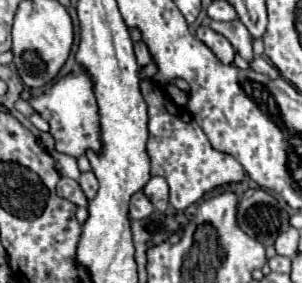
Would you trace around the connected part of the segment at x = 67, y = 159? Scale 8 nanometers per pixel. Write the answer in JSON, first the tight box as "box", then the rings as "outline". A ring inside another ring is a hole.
{"box":[52,152,80,180],"outline":[[[52,152],[52,158],[56,162],[56,168],[62,176],[68,176],[68,178],[74,178],[78,180],[80,178],[80,170],[78,170],[78,164],[76,164],[76,158],[74,156],[68,156],[68,154],[60,154],[60,152]]]}

